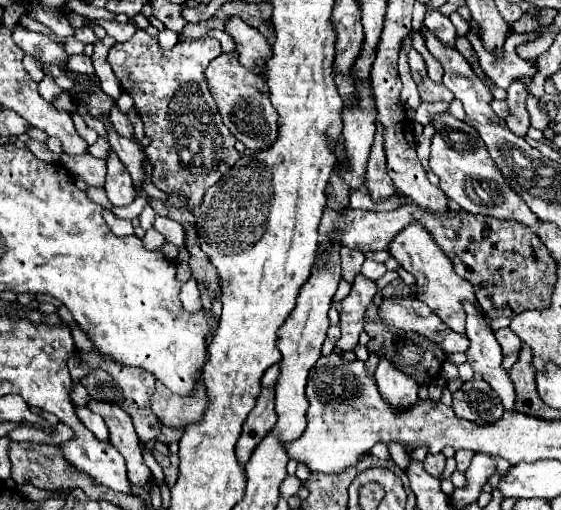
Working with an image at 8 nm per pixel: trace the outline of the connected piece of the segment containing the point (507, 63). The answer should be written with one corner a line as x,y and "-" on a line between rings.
468,31
468,41
472,43
472,49
478,53
478,63
482,67
482,71
502,89
508,87
508,83
512,83
512,79
520,77
520,75
534,75
536,69
530,65
530,61
520,59
516,53
516,47
521,44
534,41
539,33
532,31
525,34
510,33
504,45
504,57
498,59
492,53
488,53
482,47
482,41
478,35
474,35
474,31

